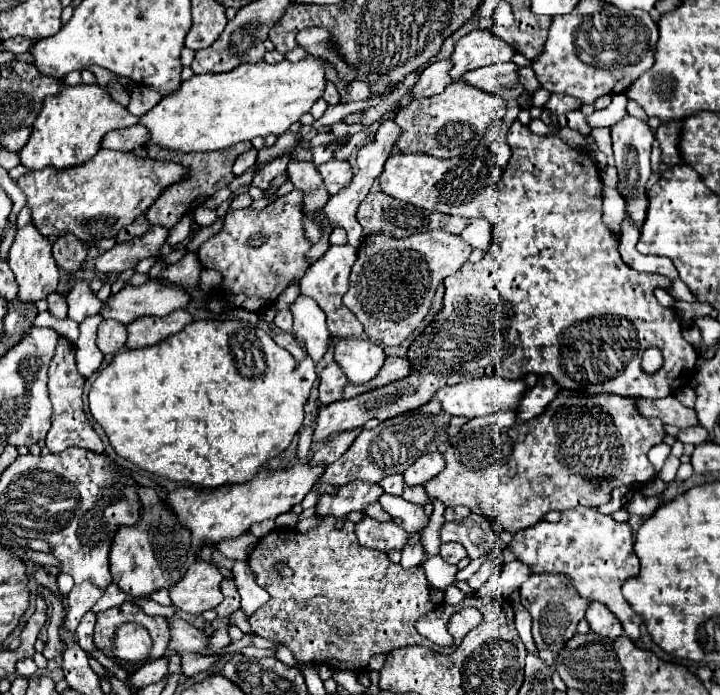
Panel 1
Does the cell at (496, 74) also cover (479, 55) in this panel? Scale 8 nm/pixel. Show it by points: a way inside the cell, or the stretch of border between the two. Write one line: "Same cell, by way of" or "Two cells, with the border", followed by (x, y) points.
Two cells, with the border (458, 80), (459, 77), (465, 75), (466, 72), (474, 71), (478, 68), (483, 68), (484, 66), (491, 66), (492, 64), (512, 61)

